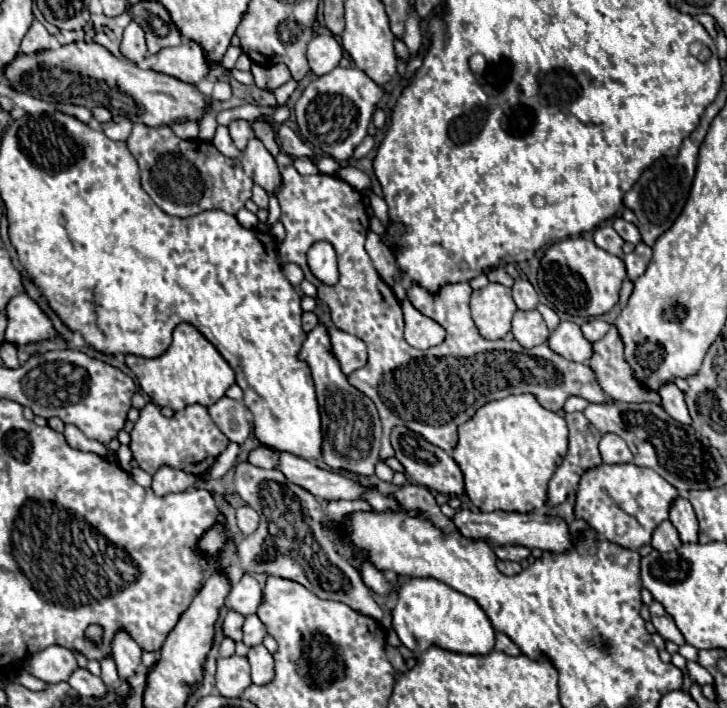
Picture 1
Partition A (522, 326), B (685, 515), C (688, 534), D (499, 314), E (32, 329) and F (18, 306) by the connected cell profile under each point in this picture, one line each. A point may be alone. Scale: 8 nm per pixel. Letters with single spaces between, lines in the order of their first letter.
A
B C
D
E F

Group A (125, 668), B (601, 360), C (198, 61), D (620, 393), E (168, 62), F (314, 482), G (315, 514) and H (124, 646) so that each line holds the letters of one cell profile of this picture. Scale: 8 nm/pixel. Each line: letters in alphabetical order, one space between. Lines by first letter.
A H
B D
C E
F
G

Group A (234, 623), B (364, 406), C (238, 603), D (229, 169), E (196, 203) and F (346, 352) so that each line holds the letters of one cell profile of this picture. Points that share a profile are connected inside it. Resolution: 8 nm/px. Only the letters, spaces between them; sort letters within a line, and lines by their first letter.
A
B
C
D E
F

